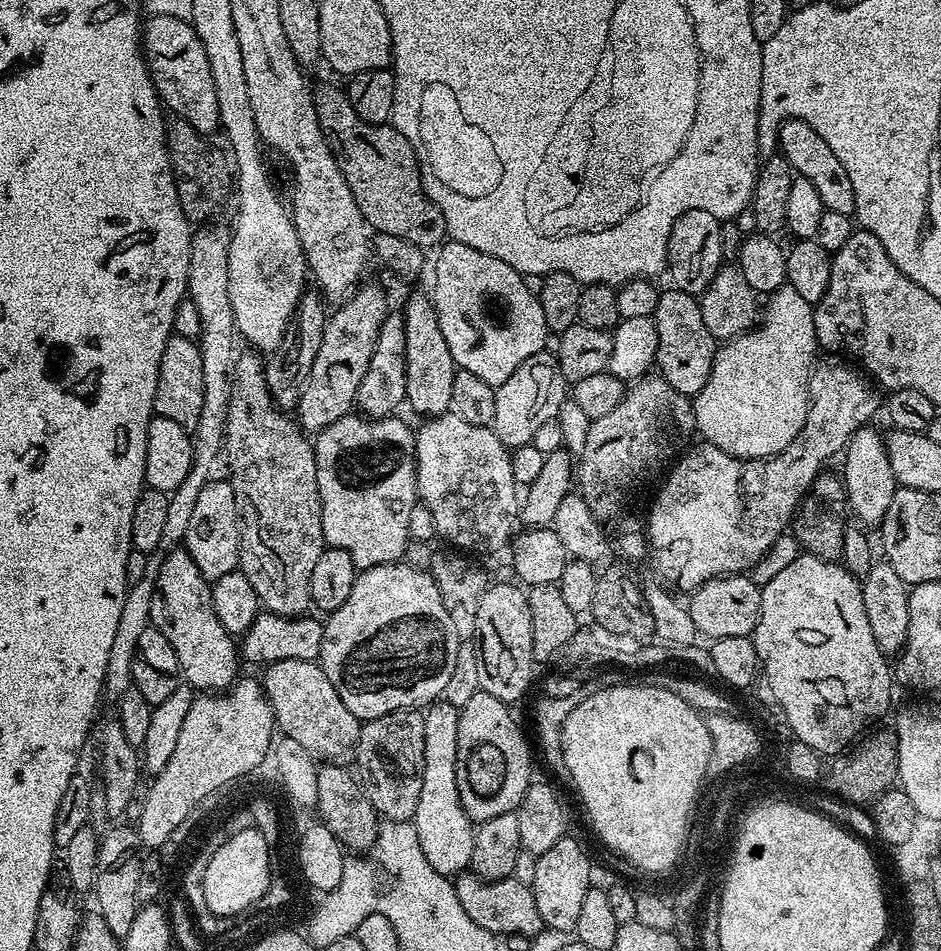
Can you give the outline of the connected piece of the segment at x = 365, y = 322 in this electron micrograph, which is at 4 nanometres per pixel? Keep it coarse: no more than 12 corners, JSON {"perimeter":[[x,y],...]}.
{"perimeter":[[367,284],[325,319],[294,409],[305,433],[353,411],[387,294]]}

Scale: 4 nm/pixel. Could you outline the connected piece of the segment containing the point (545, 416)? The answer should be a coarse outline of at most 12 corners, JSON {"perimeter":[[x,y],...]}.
{"perimeter":[[548,350],[495,392],[490,427],[512,448],[557,419],[566,381]]}

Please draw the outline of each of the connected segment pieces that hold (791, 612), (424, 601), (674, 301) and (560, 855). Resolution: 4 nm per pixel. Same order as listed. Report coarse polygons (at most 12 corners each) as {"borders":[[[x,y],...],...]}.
{"borders":[[[802,554],[754,639],[791,735],[841,755],[892,700],[860,586]],[[363,569],[319,666],[362,722],[423,709],[462,641],[431,571]],[[661,291],[655,367],[678,394],[706,386],[718,342],[699,299]],[[575,835],[536,858],[545,929],[576,931],[592,864]]]}

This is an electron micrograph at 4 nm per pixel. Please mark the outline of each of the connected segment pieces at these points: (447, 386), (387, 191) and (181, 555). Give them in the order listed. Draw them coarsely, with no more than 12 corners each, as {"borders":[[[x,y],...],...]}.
{"borders":[[[427,295],[402,308],[407,407],[451,409],[457,366]],[[343,87],[312,92],[322,134],[369,229],[425,250],[446,218],[391,123]],[[188,549],[161,559],[150,624],[187,687],[219,694],[237,641]]]}

